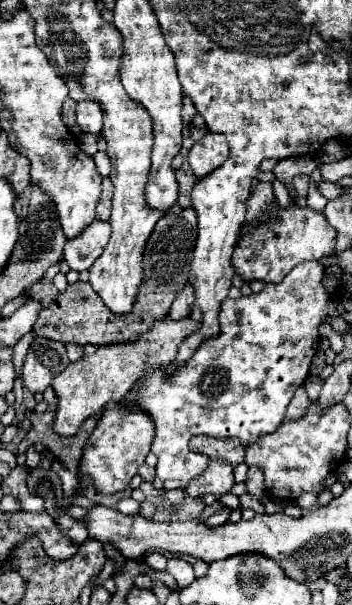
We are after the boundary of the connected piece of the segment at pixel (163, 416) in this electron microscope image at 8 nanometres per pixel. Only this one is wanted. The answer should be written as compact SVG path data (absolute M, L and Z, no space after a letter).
M306 261L306 263L300 263L296 265L288 277L282 281L282 283L266 283L264 289L260 293L252 293L248 297L240 297L240 299L224 299L222 305L220 305L220 313L218 313L218 321L220 321L220 333L204 343L200 343L200 349L196 349L196 355L192 355L182 367L178 367L174 373L166 375L164 373L164 367L160 369L152 369L148 373L144 373L136 385L118 401L120 407L126 407L126 409L140 409L144 413L148 413L156 425L156 435L154 435L154 441L152 441L152 453L158 457L158 465L156 465L156 475L158 479L164 483L164 489L186 489L188 487L188 481L196 479L210 463L210 457L204 455L204 461L202 461L202 455L196 455L196 453L190 453L188 449L188 443L190 443L190 437L194 435L200 435L200 433L208 433L212 437L220 437L220 439L238 439L242 441L244 447L252 445L258 437L266 435L266 433L272 433L276 431L276 427L284 421L286 417L286 407L296 391L296 387L308 377L308 369L310 369L310 361L312 357L316 355L318 351L318 343L320 343L320 333L318 333L318 325L320 321L326 317L328 313L328 299L330 295L324 291L322 287L322 275L324 275L324 267L318 265L318 261Z

